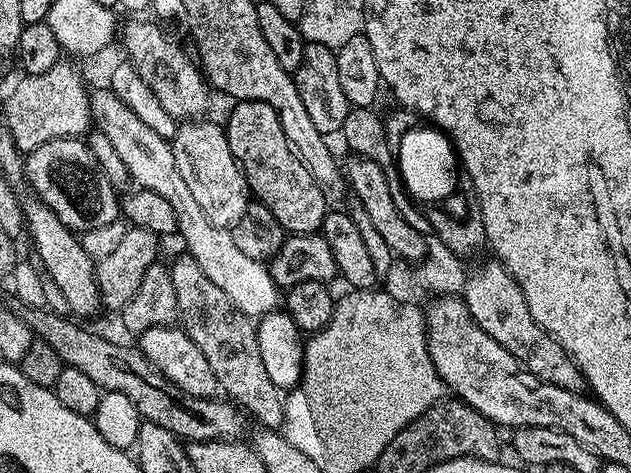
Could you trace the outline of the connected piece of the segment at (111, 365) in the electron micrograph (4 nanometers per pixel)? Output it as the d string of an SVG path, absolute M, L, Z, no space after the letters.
M45 308L24 309L23 319L33 331L34 337L54 347L62 365L83 370L83 374L87 374L87 378L91 378L91 382L95 382L95 386L99 386L102 392L127 394L127 398L135 402L135 410L139 410L142 421L163 426L170 437L182 436L182 441L185 442L235 440L242 435L240 432L245 428L247 416L238 405L225 398L187 394L179 390L175 382L168 380L136 346L129 345L128 348L105 336L96 336L95 333L80 328L76 319L49 311Z

